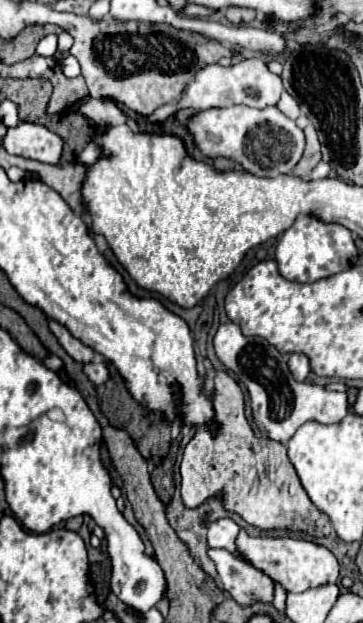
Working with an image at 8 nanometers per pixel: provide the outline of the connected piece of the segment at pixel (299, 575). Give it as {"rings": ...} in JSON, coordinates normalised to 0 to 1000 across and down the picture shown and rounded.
{"rings":[[[664,852],[653,862],[653,881],[669,888],[669,894],[686,904],[697,904],[708,913],[719,913],[747,929],[769,933],[802,952],[829,952],[857,942],[934,933],[934,904],[917,894],[917,888],[857,868],[802,865],[802,862],[785,862],[785,865],[686,862],[675,852]]]}

